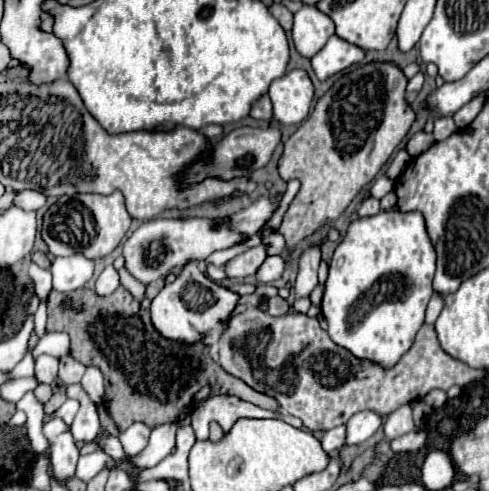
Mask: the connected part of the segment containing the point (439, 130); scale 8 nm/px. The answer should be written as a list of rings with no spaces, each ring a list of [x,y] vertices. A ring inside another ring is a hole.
[[[439,116],[439,118],[435,118],[435,130],[433,130],[435,140],[447,138],[447,136],[451,136],[455,130],[457,130],[457,126],[455,126],[453,118],[449,118],[449,116]]]

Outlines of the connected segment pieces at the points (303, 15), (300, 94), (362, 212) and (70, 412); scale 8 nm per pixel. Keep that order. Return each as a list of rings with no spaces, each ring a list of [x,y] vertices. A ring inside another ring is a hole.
[[[303,6],[299,12],[295,12],[295,22],[293,22],[293,42],[295,48],[301,56],[315,56],[329,36],[335,34],[335,26],[327,14],[317,10],[315,6]]]
[[[291,70],[269,86],[273,118],[281,126],[301,124],[311,108],[313,84],[305,70]]]
[[[369,196],[369,198],[365,198],[365,200],[359,204],[357,214],[359,214],[359,216],[371,216],[371,214],[377,214],[379,210],[381,210],[381,208],[379,208],[379,200],[373,198],[373,196]]]
[[[67,400],[67,402],[65,402],[57,412],[61,412],[61,420],[69,426],[69,424],[73,422],[77,410],[79,410],[79,402],[77,402],[77,400]]]

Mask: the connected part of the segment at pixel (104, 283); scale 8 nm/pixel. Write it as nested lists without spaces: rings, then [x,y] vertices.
[[[103,268],[103,272],[99,274],[97,278],[97,284],[95,284],[95,292],[99,296],[107,296],[107,294],[113,294],[117,288],[119,288],[119,272],[113,270],[113,268]]]

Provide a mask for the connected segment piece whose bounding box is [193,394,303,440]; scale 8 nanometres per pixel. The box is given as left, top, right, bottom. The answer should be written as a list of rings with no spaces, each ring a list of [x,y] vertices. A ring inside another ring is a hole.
[[[215,394],[207,402],[203,402],[199,408],[193,410],[195,436],[197,436],[197,440],[207,440],[211,422],[217,422],[227,432],[233,426],[233,422],[241,416],[247,416],[247,418],[281,418],[287,424],[293,424],[297,428],[303,426],[299,418],[295,418],[291,414],[283,414],[283,410],[271,412],[271,410],[259,408],[247,400],[231,396],[231,394]]]

